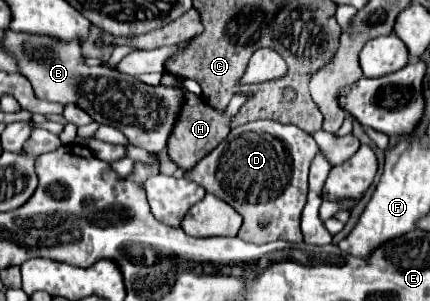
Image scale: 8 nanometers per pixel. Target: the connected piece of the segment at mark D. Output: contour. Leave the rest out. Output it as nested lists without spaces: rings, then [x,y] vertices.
[[[250,121],[230,131],[230,135],[208,155],[204,155],[184,177],[202,185],[208,193],[224,199],[242,217],[240,237],[248,243],[270,243],[276,239],[302,241],[300,215],[308,193],[308,167],[318,145],[312,135],[294,125],[276,121]]]

